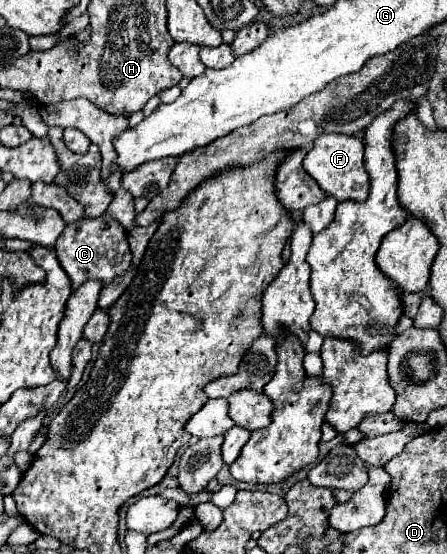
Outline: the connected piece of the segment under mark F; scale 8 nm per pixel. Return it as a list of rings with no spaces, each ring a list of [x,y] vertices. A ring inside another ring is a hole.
[[[321,134],[303,160],[303,168],[329,194],[341,200],[365,200],[369,196],[369,174],[363,168],[363,142],[349,134]]]

